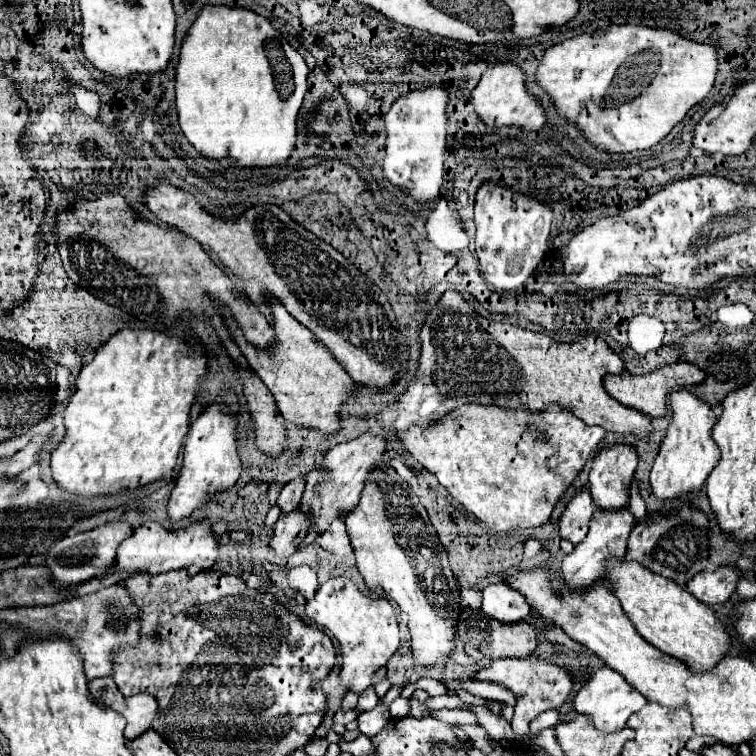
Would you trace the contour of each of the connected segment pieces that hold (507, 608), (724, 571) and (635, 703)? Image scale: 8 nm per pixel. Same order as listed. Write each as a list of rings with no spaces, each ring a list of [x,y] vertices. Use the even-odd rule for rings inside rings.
[[[506,583],[488,585],[482,595],[482,611],[500,623],[528,621],[532,613],[532,607],[526,603],[526,599],[522,599],[520,591],[514,591]]]
[[[718,567],[716,571],[702,571],[690,579],[686,589],[690,589],[690,595],[694,595],[700,603],[716,605],[724,603],[732,591],[736,589],[736,583],[740,581],[740,573],[736,567]]]
[[[600,667],[592,679],[576,693],[572,705],[576,713],[588,715],[590,721],[594,723],[594,727],[598,727],[604,733],[616,733],[620,729],[624,729],[628,717],[632,713],[636,713],[642,705],[646,705],[646,697],[640,695],[618,671],[610,669],[610,667]]]

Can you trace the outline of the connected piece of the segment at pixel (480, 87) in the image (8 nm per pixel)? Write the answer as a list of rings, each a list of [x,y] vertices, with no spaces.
[[[498,65],[498,67],[488,69],[480,77],[476,89],[472,91],[470,101],[472,101],[474,111],[480,117],[480,121],[494,133],[500,131],[502,127],[516,127],[526,133],[536,133],[546,123],[540,103],[524,87],[522,69],[518,69],[514,65]]]

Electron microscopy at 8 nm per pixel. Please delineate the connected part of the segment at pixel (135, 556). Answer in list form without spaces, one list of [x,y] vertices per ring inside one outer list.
[[[148,521],[120,543],[112,569],[120,571],[132,569],[148,575],[160,575],[166,571],[184,569],[188,575],[196,575],[198,571],[208,571],[214,565],[218,557],[218,547],[220,547],[218,539],[214,537],[208,521],[196,521],[186,529],[178,531],[166,531],[162,525]]]

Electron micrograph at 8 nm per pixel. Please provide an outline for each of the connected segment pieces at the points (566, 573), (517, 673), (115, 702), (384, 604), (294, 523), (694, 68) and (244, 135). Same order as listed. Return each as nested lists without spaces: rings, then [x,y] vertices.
[[[628,509],[610,511],[610,513],[608,511],[596,511],[592,521],[590,521],[590,531],[588,531],[586,539],[582,543],[578,543],[574,547],[574,551],[570,555],[566,555],[562,561],[562,577],[564,577],[566,587],[574,593],[582,593],[588,587],[604,581],[608,557],[616,557],[616,559],[624,557],[626,541],[628,541],[632,527],[634,527],[634,517],[630,515]]]
[[[532,657],[530,659],[494,661],[494,665],[490,665],[478,673],[478,681],[494,681],[494,683],[500,683],[500,685],[508,687],[510,691],[514,691],[514,695],[518,699],[518,711],[514,711],[514,717],[512,717],[512,731],[514,731],[514,743],[518,747],[530,747],[528,723],[538,713],[560,707],[574,689],[572,675],[564,667],[558,667],[558,665],[548,663],[544,659],[532,659]]]
[[[98,677],[88,683],[90,693],[102,693],[104,701],[102,705],[110,707],[118,715],[122,715],[128,723],[124,729],[126,739],[136,739],[144,731],[150,729],[152,719],[158,713],[158,705],[152,699],[152,695],[134,695],[134,697],[124,697],[118,687],[114,685],[112,677]]]
[[[346,577],[330,579],[320,585],[314,599],[306,603],[304,615],[338,639],[342,653],[340,685],[358,695],[372,685],[372,675],[400,649],[400,629],[390,601],[386,597],[360,593],[358,587]]]
[[[300,509],[280,515],[280,519],[274,527],[274,535],[268,545],[276,551],[278,557],[282,557],[282,559],[292,557],[292,553],[300,547],[302,539],[306,537],[308,525],[310,525],[310,515],[304,515]]]
[[[612,25],[604,35],[594,37],[594,35],[584,33],[584,35],[566,39],[562,43],[552,45],[550,49],[546,49],[546,53],[544,53],[544,57],[542,57],[540,65],[538,65],[538,71],[536,71],[536,85],[550,95],[558,115],[564,117],[568,123],[576,125],[580,129],[582,137],[590,145],[598,147],[604,153],[630,153],[630,151],[638,151],[638,149],[650,149],[656,143],[660,143],[674,129],[674,125],[680,123],[686,117],[686,113],[710,93],[710,89],[714,85],[716,71],[718,71],[718,55],[716,55],[716,49],[712,45],[694,43],[694,41],[690,41],[690,39],[686,39],[682,35],[670,33],[666,29],[650,29],[650,27],[642,27],[642,25]]]
[[[204,7],[190,27],[176,67],[176,107],[180,127],[200,157],[234,159],[240,169],[282,167],[296,147],[296,119],[306,93],[308,67],[264,17],[236,7]]]

